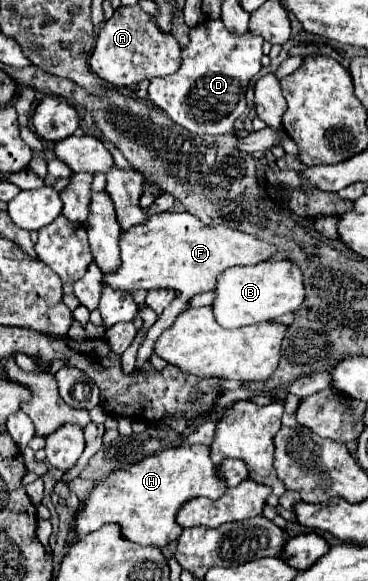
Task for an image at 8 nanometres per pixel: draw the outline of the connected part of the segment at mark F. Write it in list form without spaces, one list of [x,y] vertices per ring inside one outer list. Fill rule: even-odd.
[[[163,212],[155,214],[141,226],[123,232],[121,236],[121,268],[103,276],[103,284],[119,290],[159,290],[171,288],[179,292],[177,300],[185,304],[191,296],[215,288],[215,278],[231,266],[245,266],[269,260],[277,248],[261,242],[251,234],[233,230],[229,226],[209,226],[191,212]]]

